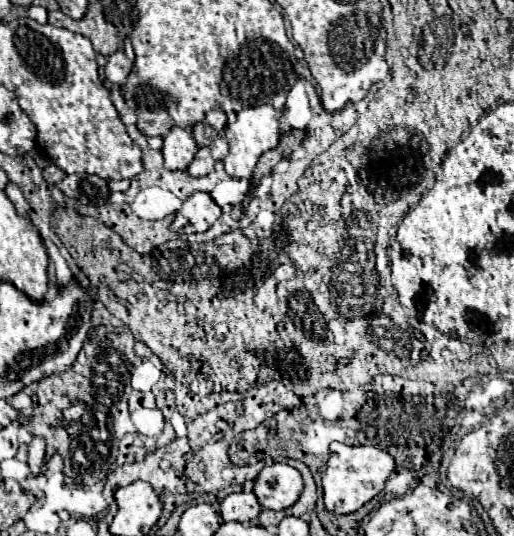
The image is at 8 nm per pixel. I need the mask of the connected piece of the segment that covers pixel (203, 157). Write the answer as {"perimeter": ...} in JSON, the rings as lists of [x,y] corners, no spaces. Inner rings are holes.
{"perimeter":[[[201,146],[199,152],[195,154],[193,162],[189,164],[187,172],[191,176],[205,176],[205,174],[209,174],[213,170],[213,166],[215,166],[215,160],[211,156],[211,148],[209,146]]]}

